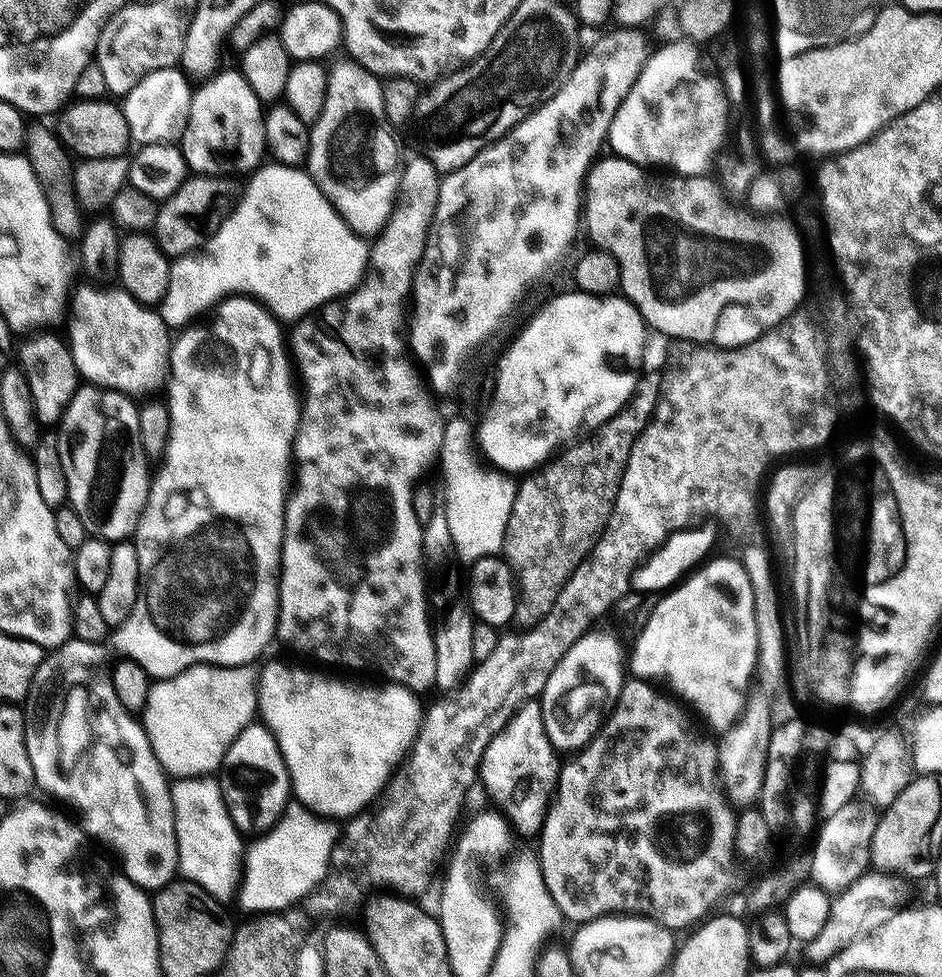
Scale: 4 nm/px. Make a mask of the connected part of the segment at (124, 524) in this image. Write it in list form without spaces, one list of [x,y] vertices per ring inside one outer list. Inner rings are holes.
[[[85,383],[70,398],[55,433],[62,470],[66,470],[68,504],[82,518],[89,537],[97,540],[127,541],[148,501],[150,480],[144,477],[146,457],[138,434],[138,408],[132,404],[120,392]]]

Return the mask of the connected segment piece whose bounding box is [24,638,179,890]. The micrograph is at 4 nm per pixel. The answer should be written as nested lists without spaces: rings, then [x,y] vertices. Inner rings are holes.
[[[70,638],[61,648],[51,649],[38,666],[38,670],[32,679],[26,707],[24,708],[26,750],[30,754],[30,766],[34,766],[35,787],[37,789],[41,788],[44,792],[49,792],[52,796],[57,796],[64,804],[73,804],[80,811],[78,820],[84,829],[84,833],[95,841],[97,845],[105,844],[106,847],[113,848],[120,855],[121,865],[119,864],[119,867],[124,875],[130,878],[130,882],[134,882],[138,887],[145,890],[165,888],[166,885],[177,879],[179,866],[174,810],[171,806],[170,780],[165,773],[164,767],[160,764],[160,759],[154,754],[152,743],[149,742],[148,736],[144,732],[143,723],[133,713],[126,711],[122,706],[122,702],[118,702],[118,694],[114,694],[114,686],[112,685],[112,677],[110,675],[110,659],[108,660],[107,651],[109,652],[109,649],[103,643],[95,644],[94,642]]]

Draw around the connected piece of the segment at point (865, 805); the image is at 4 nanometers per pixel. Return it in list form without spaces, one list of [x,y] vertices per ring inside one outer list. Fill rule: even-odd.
[[[857,798],[846,803],[835,813],[832,820],[819,827],[814,850],[810,853],[810,878],[814,885],[829,894],[840,894],[867,873],[871,865],[874,830],[877,829],[880,817],[876,804],[864,798]]]

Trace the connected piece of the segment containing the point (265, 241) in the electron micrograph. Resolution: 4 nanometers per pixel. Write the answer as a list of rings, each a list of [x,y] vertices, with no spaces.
[[[268,162],[251,173],[247,180],[241,200],[233,208],[231,205],[231,211],[212,233],[208,256],[203,257],[213,298],[251,298],[267,308],[277,321],[295,322],[339,297],[342,290],[354,288],[358,278],[356,268],[361,269],[366,262],[365,241],[350,232],[333,213],[332,203],[324,199],[307,171],[300,166]]]

